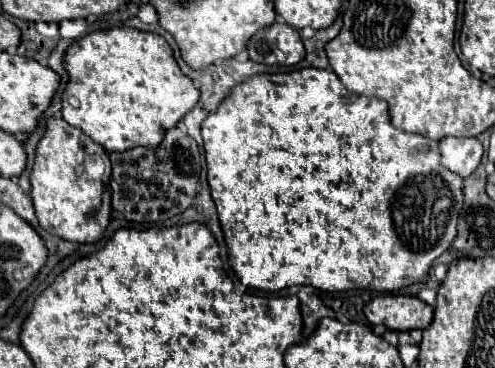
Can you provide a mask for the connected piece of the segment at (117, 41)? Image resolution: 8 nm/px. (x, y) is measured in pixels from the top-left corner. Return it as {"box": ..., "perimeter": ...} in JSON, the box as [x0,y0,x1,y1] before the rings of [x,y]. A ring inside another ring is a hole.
{"box":[61,27,199,151],"perimeter":[[[111,27],[105,31],[93,31],[85,37],[75,39],[63,57],[63,67],[69,75],[63,91],[61,115],[73,127],[79,127],[95,143],[103,145],[105,151],[127,151],[133,147],[157,147],[163,139],[163,131],[175,127],[183,115],[199,101],[199,89],[189,77],[185,77],[173,57],[167,41],[149,31],[133,27]],[[69,99],[77,99],[77,107]]]}

